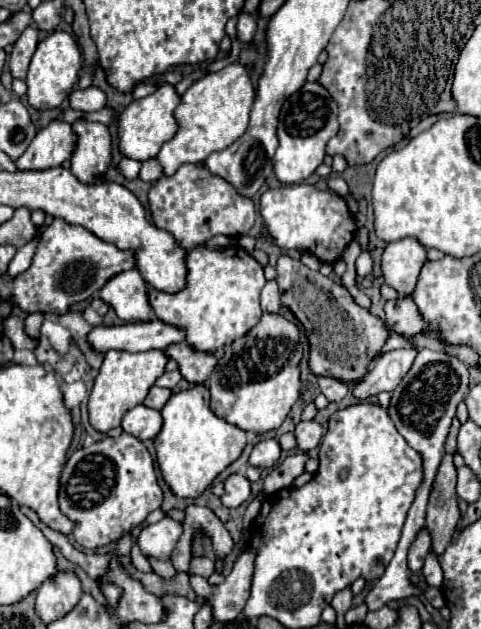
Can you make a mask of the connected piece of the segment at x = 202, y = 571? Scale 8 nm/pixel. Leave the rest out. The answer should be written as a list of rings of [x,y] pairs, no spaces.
[[[194,558],[190,562],[190,574],[198,574],[204,578],[210,578],[214,572],[214,560],[210,558]]]

